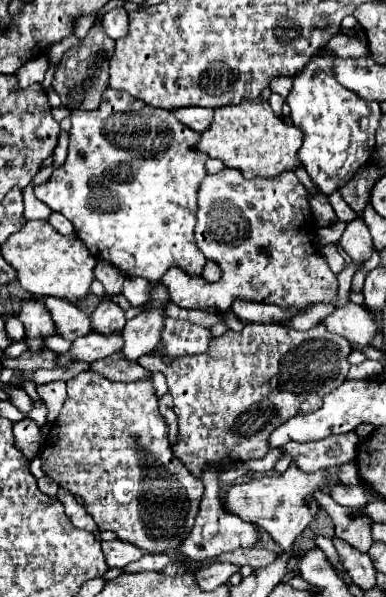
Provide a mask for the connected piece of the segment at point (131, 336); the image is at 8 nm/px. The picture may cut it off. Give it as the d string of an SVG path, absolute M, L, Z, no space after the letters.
M155 283L151 287L151 299L143 305L145 311L129 319L123 329L123 339L125 339L123 353L127 355L127 359L137 361L137 357L157 347L159 331L163 331L163 319L167 317L165 305L169 303L171 303L169 289L161 287L161 283Z

